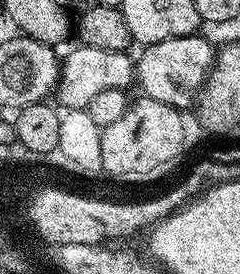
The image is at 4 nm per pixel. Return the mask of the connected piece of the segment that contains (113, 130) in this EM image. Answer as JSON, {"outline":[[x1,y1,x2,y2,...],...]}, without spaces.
{"outline":[[146,96,132,101,127,107,125,116,121,116,114,124,102,127,101,164,103,174,111,177,115,182,128,182,131,186,143,186,146,182,159,182,166,174,175,170,179,157,183,154,185,139,180,135,179,110,169,104,161,104,161,100,153,100]]}

